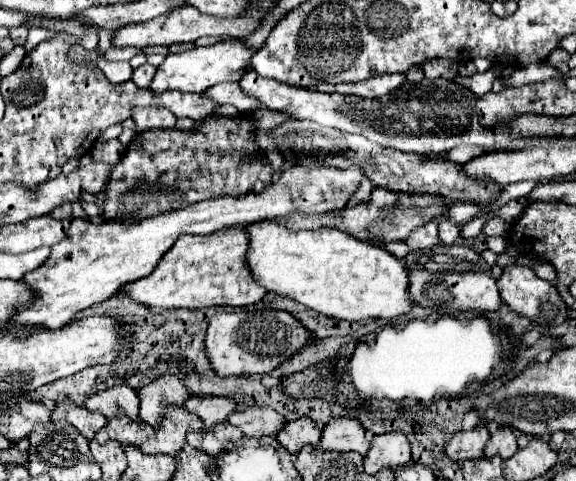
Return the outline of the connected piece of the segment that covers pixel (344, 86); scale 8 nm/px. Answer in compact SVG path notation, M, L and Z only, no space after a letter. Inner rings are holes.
M396 73L396 75L382 75L376 79L368 79L364 83L341 83L330 84L321 83L312 87L322 93L338 93L342 95L358 95L360 97L384 97L390 93L394 87L400 87L406 81L406 75Z

